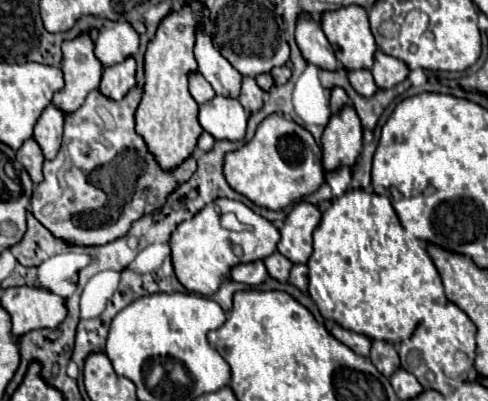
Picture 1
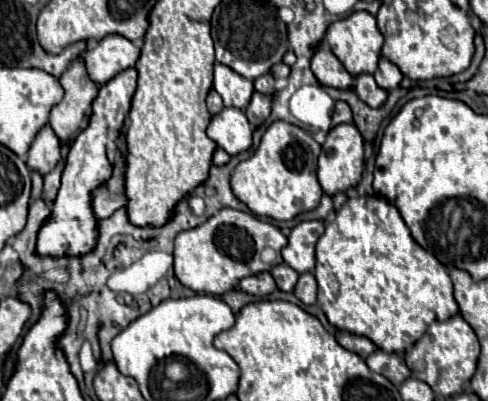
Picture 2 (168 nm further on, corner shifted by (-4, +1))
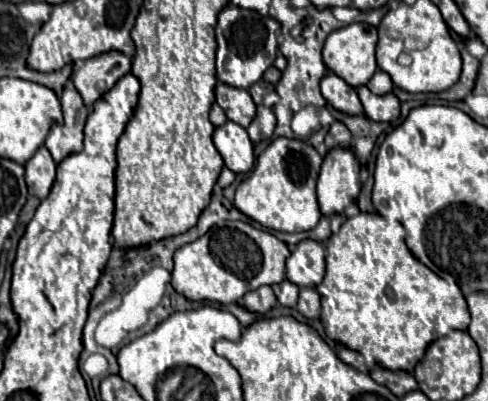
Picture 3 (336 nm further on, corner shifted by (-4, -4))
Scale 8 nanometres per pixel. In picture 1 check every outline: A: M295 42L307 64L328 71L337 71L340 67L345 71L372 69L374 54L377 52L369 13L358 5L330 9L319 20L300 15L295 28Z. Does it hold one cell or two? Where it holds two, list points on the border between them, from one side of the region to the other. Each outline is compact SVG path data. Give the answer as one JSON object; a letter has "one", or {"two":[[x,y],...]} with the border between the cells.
{"A":{"two":[[318,20],[319,26],[341,66]]}}

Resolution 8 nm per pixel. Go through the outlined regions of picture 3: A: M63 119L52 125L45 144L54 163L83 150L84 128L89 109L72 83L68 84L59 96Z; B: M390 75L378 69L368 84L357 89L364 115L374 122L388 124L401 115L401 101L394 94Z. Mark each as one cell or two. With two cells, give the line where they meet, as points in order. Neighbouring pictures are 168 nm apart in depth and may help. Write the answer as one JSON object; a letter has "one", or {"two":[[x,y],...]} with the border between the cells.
{"A":"one","B":{"two":[[365,86],[376,94],[392,92]]}}

